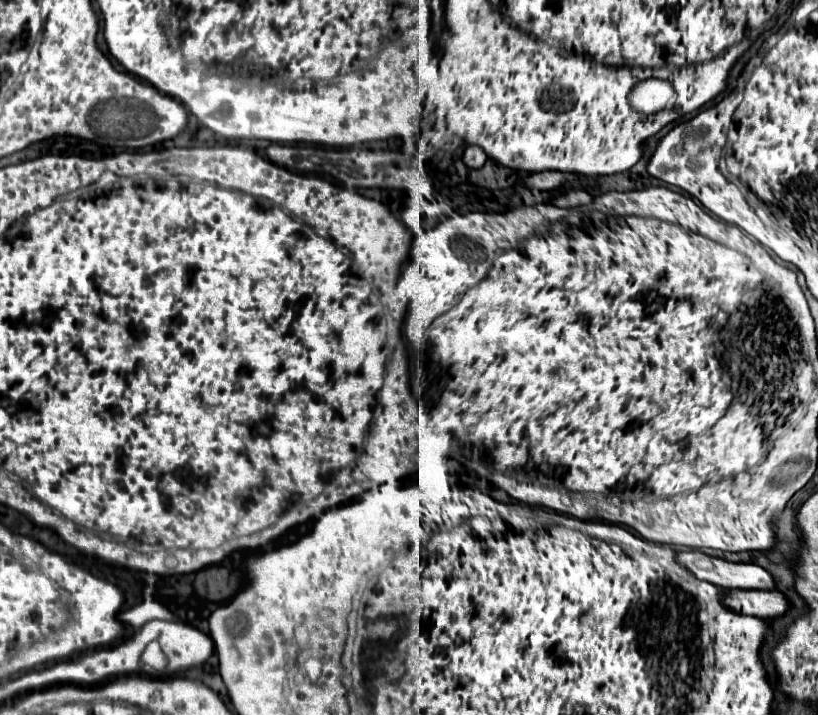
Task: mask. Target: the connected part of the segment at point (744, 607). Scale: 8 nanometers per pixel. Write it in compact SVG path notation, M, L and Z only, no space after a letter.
M725 590L723 604L749 616L777 618L791 610L791 602L779 590Z

